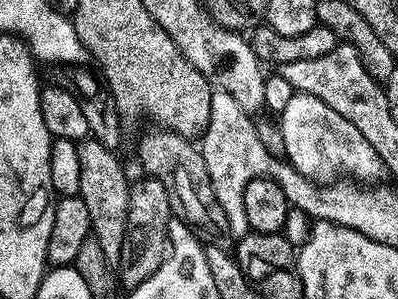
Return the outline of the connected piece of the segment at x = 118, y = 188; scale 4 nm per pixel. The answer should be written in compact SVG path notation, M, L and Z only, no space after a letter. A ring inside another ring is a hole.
M91 137L79 140L78 162L82 164L82 185L79 197L86 201L86 209L90 212L91 238L102 245L102 253L106 253L106 261L119 264L122 257L122 245L128 238L128 202L130 201L130 178L120 164L119 154L99 143Z

